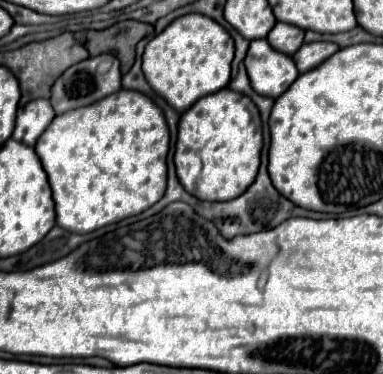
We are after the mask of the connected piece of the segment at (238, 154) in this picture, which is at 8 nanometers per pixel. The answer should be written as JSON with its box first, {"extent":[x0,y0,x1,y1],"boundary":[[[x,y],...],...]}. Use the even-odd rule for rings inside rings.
{"extent":[176,88,262,202],"boundary":[[[230,88],[200,98],[180,118],[176,142],[176,174],[182,186],[200,200],[224,202],[240,196],[256,178],[262,152],[262,120],[258,106]]]}

